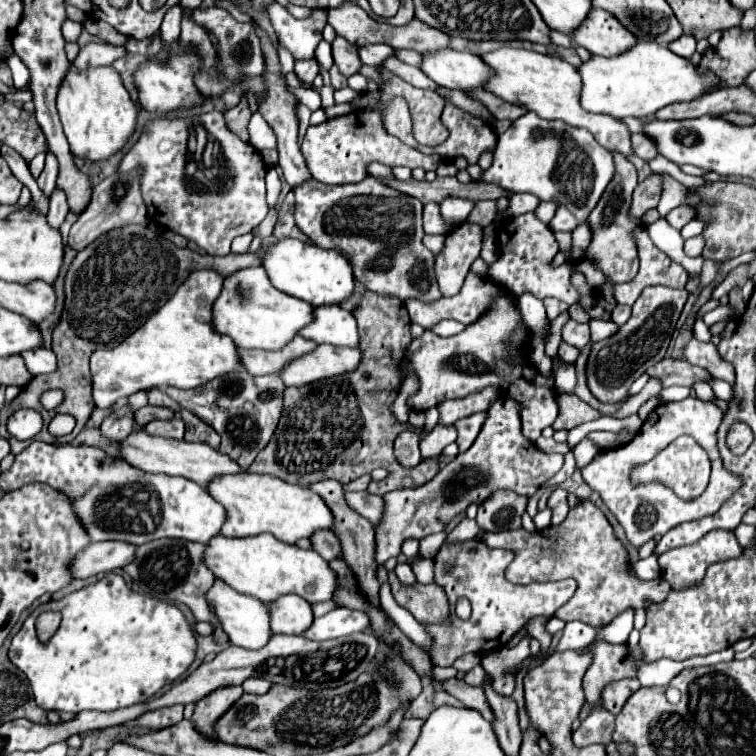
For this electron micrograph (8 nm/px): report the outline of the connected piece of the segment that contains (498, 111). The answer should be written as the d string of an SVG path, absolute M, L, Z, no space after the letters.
M469 90L469 92L465 92L467 96L471 96L473 100L479 100L489 112L491 112L491 116L495 118L495 120L503 120L503 118L507 118L507 120L517 120L519 116L523 116L527 110L523 108L523 106L515 106L515 104L509 104L509 102L505 102L505 100L501 100L501 98L497 98L497 96L493 96L493 94L489 94L489 92L485 92L485 90Z

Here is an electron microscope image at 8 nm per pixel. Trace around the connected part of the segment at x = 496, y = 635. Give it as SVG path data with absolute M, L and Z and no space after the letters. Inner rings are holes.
M481 538L465 540L465 542L445 542L435 554L435 584L441 586L449 598L449 620L441 624L425 624L429 634L433 636L433 648L429 650L429 658L433 666L451 666L453 660L467 652L485 654L495 648L505 646L525 624L529 618L547 616L551 618L557 608L561 608L577 590L575 580L561 582L533 582L528 585L509 584L505 582L505 568L513 561L511 550L497 550L485 546ZM451 564L451 572L445 572L443 566ZM467 596L473 614L467 622L455 616L455 602Z

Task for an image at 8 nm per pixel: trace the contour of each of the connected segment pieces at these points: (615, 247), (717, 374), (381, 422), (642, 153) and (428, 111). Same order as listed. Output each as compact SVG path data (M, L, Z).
M613 152L613 162L615 162L615 176L605 188L605 194L593 208L589 216L589 226L593 230L593 240L589 250L585 252L585 258L595 258L597 266L609 276L613 282L629 282L635 278L639 270L639 256L637 256L637 246L633 242L631 232L641 224L641 220L635 220L629 216L629 204L631 204L631 194L637 186L637 170L635 166L621 156L619 152Z
M695 336L687 342L683 348L683 360L689 364L695 364L699 368L705 368L713 378L721 378L729 384L733 384L733 366L719 358L717 348L711 342L701 342Z
M367 292L353 310L353 316L361 336L359 350L361 356L365 356L365 360L361 360L361 368L355 368L345 376L335 376L333 380L317 380L313 384L285 388L277 432L273 432L273 440L269 440L269 444L257 454L249 472L277 476L289 484L307 488L309 484L327 478L347 484L383 466L391 470L389 478L371 482L367 488L367 492L377 496L397 488L417 488L439 472L437 458L425 460L415 468L403 468L393 456L395 436L403 432L403 428L417 432L417 428L411 424L399 424L389 412L389 406L397 398L397 390L403 380L399 360L403 348L409 346L409 340L413 340L409 332L411 320L405 304L397 298L381 298Z
M631 134L631 140L633 140L633 152L635 156L643 158L643 160L651 160L657 156L657 148L655 148L655 142L649 140L645 134Z
M381 68L381 74L385 78L385 84L381 86L383 100L391 100L395 96L403 96L409 104L409 112L413 116L413 136L419 144L425 146L437 146L443 144L449 136L447 128L441 124L441 112L445 108L445 100L435 94L433 90L421 90L415 88L401 78L389 74L385 68Z

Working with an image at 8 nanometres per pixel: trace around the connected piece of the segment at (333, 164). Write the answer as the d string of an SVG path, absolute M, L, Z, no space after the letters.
M353 110L347 116L327 120L319 126L309 126L301 144L301 154L305 158L309 174L323 184L361 182L367 176L365 166L369 162L381 162L387 166L407 166L411 170L413 168L435 170L441 162L439 156L419 154L419 150L413 150L405 146L401 140L389 136L381 126L381 114L367 110L365 112Z

